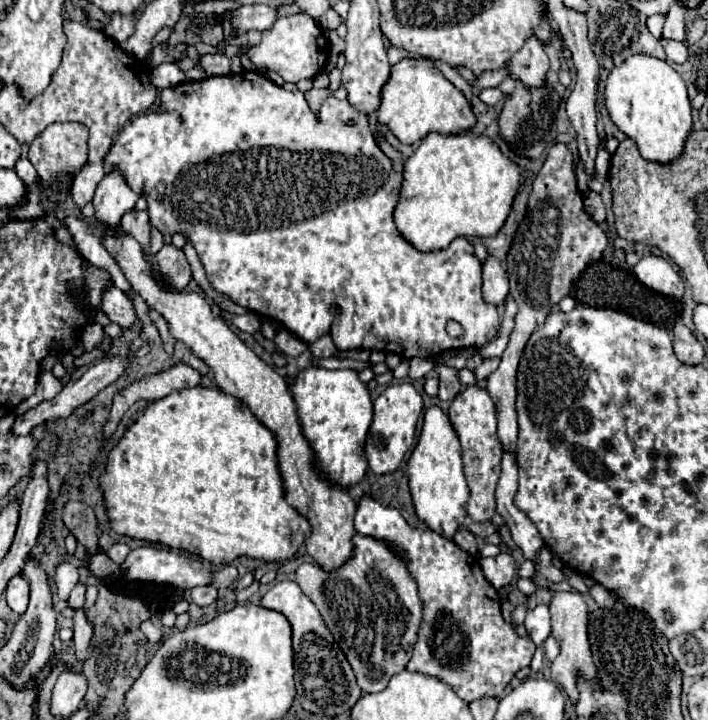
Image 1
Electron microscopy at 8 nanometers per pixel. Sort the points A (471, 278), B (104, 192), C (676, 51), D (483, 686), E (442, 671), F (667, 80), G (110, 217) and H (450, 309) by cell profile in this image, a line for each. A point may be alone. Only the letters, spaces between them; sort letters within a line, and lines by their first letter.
A H
B G
C
D E
F

